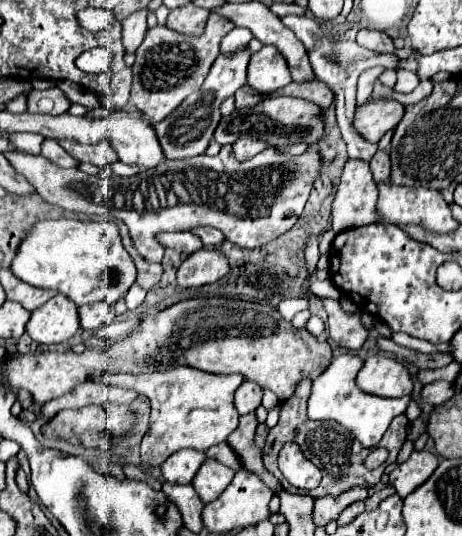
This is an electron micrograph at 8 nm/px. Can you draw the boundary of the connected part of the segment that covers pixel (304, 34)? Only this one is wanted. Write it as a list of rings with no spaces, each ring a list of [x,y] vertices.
[[[285,16],[283,24],[295,32],[295,36],[305,44],[307,52],[309,52],[309,60],[313,66],[313,72],[317,78],[321,78],[321,82],[325,82],[325,86],[329,86],[329,90],[333,90],[333,104],[335,104],[335,114],[337,114],[337,124],[341,128],[343,140],[347,144],[347,152],[349,158],[355,160],[365,160],[369,162],[377,150],[375,144],[369,144],[367,140],[363,140],[355,128],[353,128],[353,110],[355,110],[355,86],[357,86],[357,78],[363,70],[371,68],[371,66],[383,66],[383,68],[393,68],[399,58],[393,54],[379,54],[379,52],[371,52],[361,48],[357,42],[331,42],[323,28],[319,26],[319,22],[315,22],[309,16]]]

